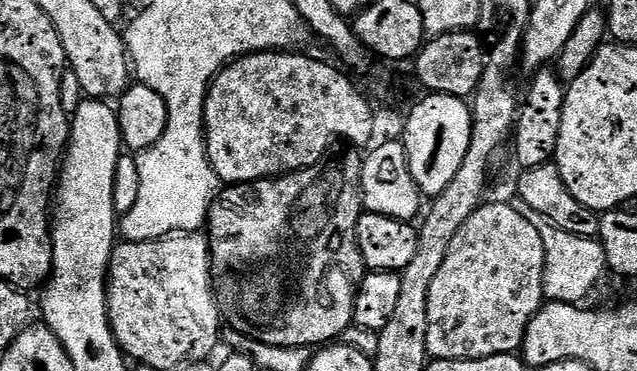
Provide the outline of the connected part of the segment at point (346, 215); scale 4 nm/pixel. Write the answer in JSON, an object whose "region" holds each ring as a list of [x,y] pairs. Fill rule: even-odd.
{"region":[[[348,151],[345,157],[337,161],[325,160],[319,165],[311,165],[305,169],[297,169],[294,173],[285,173],[281,176],[262,181],[245,181],[242,185],[228,185],[219,190],[218,196],[208,210],[206,222],[206,236],[210,246],[212,258],[212,276],[214,288],[220,302],[220,312],[223,320],[228,321],[233,330],[244,334],[248,338],[261,341],[264,344],[277,345],[284,348],[302,348],[304,346],[324,347],[340,339],[344,332],[352,325],[352,312],[356,288],[364,278],[366,266],[360,248],[356,242],[356,228],[362,212],[362,198],[360,196],[360,166],[362,164],[359,152]]]}

